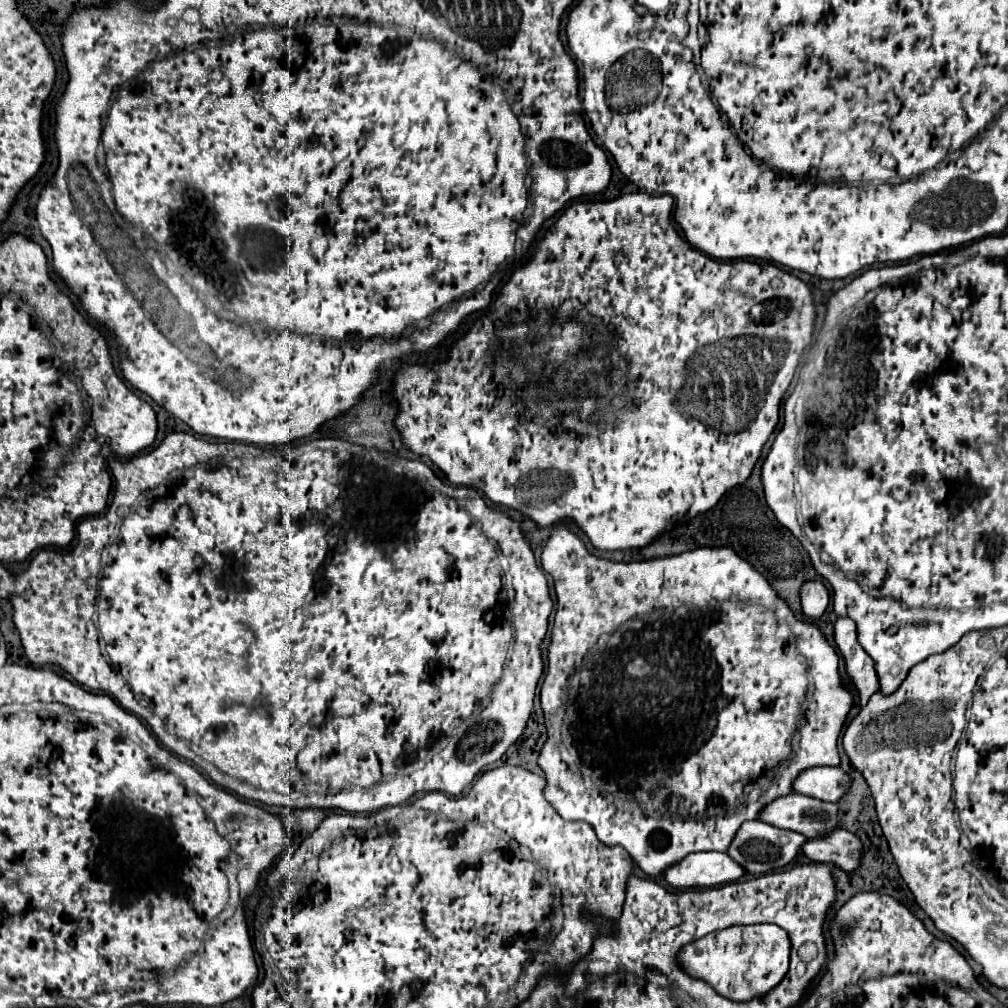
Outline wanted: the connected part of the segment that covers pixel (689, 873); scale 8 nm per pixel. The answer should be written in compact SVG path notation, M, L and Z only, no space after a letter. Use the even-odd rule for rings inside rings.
M693 852L673 864L673 868L665 868L663 878L679 890L689 890L729 884L739 880L743 874L745 870L723 852Z

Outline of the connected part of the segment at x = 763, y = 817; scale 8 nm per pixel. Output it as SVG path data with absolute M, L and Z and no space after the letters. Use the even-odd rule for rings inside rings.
M787 794L769 802L759 812L759 820L777 828L795 830L807 838L821 836L837 828L837 804L809 798L803 794Z

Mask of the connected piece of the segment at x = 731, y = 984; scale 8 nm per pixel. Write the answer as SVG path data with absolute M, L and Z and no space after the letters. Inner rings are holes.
M775 924L731 926L721 932L711 932L689 944L689 948L683 948L679 962L687 974L705 980L721 996L745 1002L763 996L783 980L789 968L789 948L789 936Z

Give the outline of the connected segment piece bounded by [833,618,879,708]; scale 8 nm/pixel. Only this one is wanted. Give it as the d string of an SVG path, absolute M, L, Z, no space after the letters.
M837 618L833 630L835 646L845 660L845 672L851 680L851 686L861 698L861 708L867 704L871 694L877 692L877 672L873 668L871 656L861 648L857 640L857 628L849 618Z

